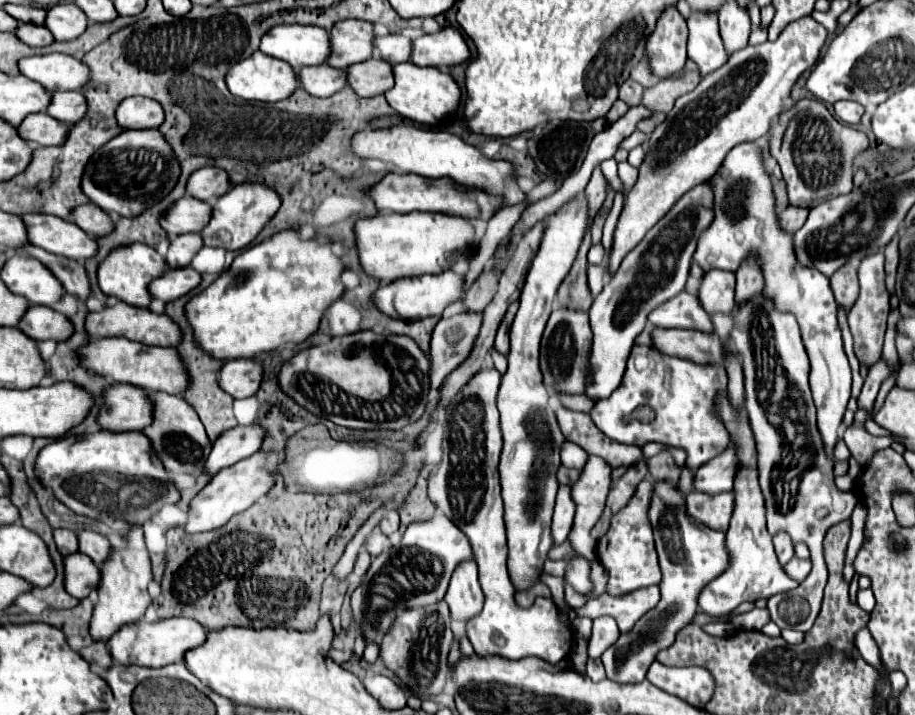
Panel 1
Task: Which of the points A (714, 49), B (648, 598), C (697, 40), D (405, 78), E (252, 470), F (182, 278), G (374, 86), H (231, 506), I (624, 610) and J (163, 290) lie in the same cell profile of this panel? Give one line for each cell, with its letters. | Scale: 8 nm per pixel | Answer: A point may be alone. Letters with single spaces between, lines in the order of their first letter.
A C
B I
D
E H
F J
G

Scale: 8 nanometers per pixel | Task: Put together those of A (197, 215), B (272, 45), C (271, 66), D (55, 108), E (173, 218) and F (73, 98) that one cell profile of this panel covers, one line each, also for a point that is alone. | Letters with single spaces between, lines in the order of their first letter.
A E
B
C
D F

